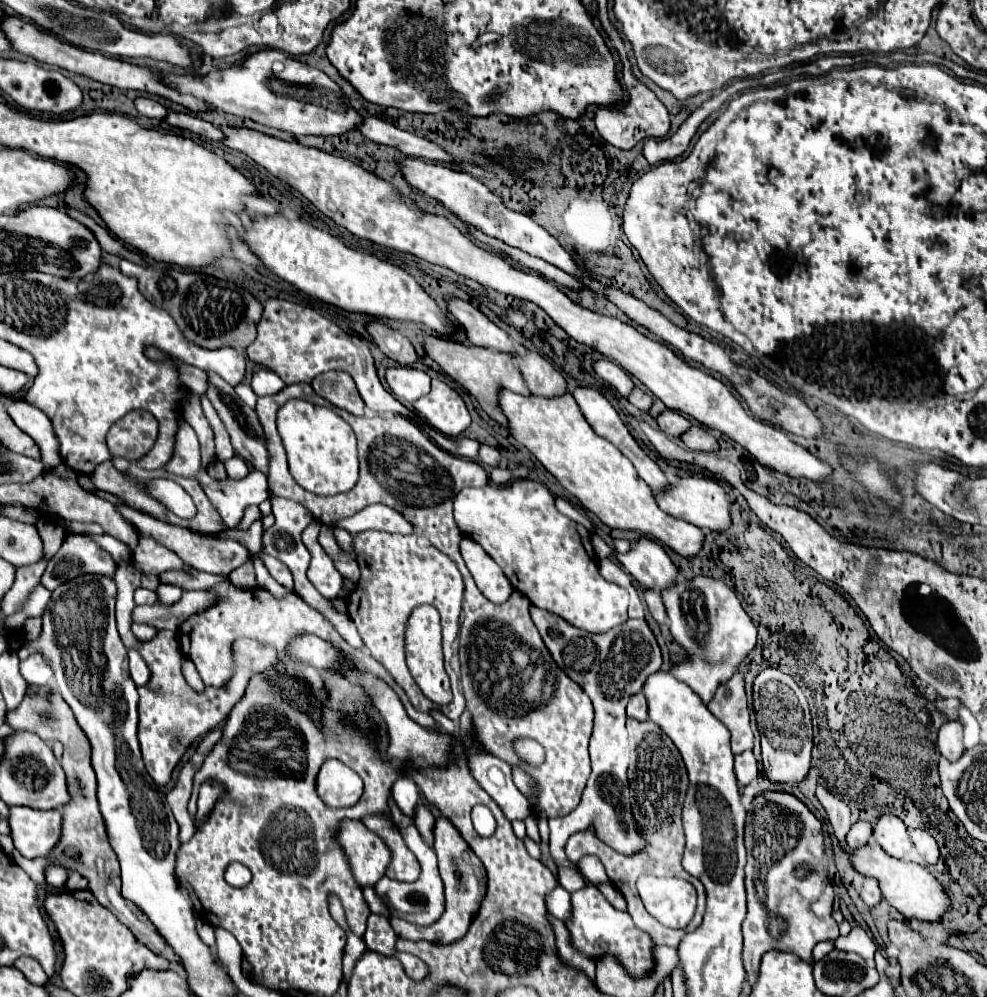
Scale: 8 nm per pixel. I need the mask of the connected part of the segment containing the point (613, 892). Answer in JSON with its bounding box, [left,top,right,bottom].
[598,883,626,911]

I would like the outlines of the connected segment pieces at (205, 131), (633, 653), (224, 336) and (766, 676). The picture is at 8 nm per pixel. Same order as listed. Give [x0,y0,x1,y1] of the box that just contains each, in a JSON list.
[[164,111,224,143],[532,605,662,893],[120,261,262,349],[754,669,812,783]]

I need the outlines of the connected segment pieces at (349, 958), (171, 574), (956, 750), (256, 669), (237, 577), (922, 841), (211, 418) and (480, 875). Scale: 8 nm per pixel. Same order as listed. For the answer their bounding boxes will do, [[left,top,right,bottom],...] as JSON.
[[344,929,364,979],[160,569,228,590],[938,721,964,761],[114,557,274,787],[229,552,256,589],[912,829,940,865],[200,395,236,461],[392,817,486,943]]

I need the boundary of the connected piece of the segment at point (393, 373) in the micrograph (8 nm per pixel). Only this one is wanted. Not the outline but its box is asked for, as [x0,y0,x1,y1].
[386,367,430,403]

